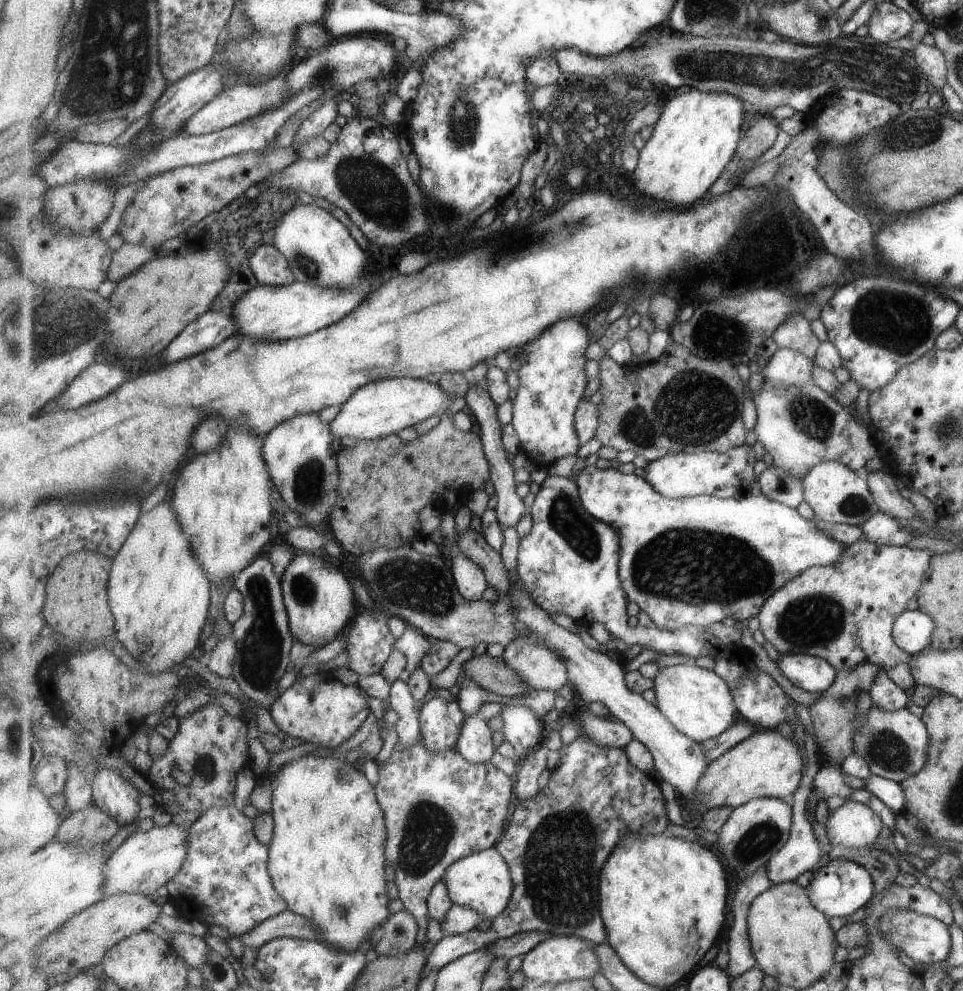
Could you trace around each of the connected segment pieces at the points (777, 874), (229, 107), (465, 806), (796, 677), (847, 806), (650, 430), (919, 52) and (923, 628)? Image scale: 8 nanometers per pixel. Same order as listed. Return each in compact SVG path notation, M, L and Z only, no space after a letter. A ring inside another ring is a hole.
M805 733L804 735L804 748L807 758L806 771L799 782L799 788L791 795L793 797L793 818L791 818L791 834L789 834L789 842L768 862L766 869L768 870L769 880L772 880L773 884L779 884L781 882L791 882L797 880L803 872L814 871L823 856L821 852L821 844L819 840L815 838L815 830L809 823L809 818L805 814L805 805L808 797L810 796L812 784L815 776L821 766L820 757L818 755L818 747L815 745L811 735Z
M281 74L265 81L262 85L237 85L232 89L227 89L193 115L183 128L183 133L187 135L206 135L249 120L284 100L286 87L288 86L287 82L286 75Z
M421 742L401 751L400 745L395 744L390 758L379 766L379 780L375 790L386 816L386 857L395 870L399 898L406 910L418 920L418 946L425 947L431 918L428 898L454 862L491 848L499 842L513 813L515 778L499 770L491 761L474 763L463 758L456 748L433 753Z
M780 653L776 663L792 684L818 695L831 686L837 671L824 658L803 653Z
M849 798L829 812L824 823L831 845L854 849L874 846L882 825L876 812Z
M669 342L665 351L647 366L635 367L629 364L619 365L611 358L601 360L601 394L603 394L603 402L598 404L600 412L600 425L596 434L605 446L611 446L617 451L625 452L632 450L635 454L641 455L647 462L653 462L662 459L664 456L676 455L679 453L704 453L705 451L715 451L716 453L726 453L732 448L743 446L747 442L747 428L743 424L743 406L745 406L745 382L739 376L736 365L732 360L711 360L711 358L703 358L697 353L693 353L687 347Z
M912 41L918 43L911 52L920 65L920 69L924 71L928 85L940 89L946 83L947 71L944 56L935 47L928 47L921 42Z
M904 610L892 626L892 639L908 655L918 653L930 644L934 622L920 610Z

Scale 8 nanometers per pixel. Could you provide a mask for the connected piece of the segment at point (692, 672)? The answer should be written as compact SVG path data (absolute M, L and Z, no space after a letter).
M688 662L661 669L654 681L656 705L683 734L697 742L704 743L718 737L740 717L735 705L735 693L727 680L714 670Z

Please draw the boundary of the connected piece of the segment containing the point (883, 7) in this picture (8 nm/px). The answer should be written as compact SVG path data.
M875 3L865 23L867 39L881 44L897 40L909 35L913 23L911 16L893 3Z

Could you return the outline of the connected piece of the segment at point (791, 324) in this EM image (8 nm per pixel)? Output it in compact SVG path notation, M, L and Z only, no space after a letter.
M799 313L782 322L772 338L779 348L789 347L814 359L822 343L817 334L811 330L811 321Z

